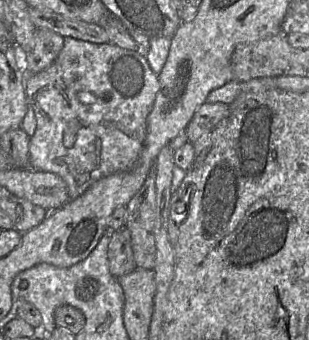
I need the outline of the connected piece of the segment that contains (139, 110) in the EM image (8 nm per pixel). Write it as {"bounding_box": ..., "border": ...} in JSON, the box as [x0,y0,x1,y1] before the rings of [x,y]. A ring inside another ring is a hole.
{"bounding_box":[25,37,159,200],"border":[[[64,37],[63,48],[54,62],[45,70],[27,74],[25,90],[28,104],[32,105],[37,120],[35,134],[30,138],[30,168],[35,171],[51,172],[60,176],[67,184],[70,200],[80,197],[94,182],[113,173],[130,170],[136,164],[146,138],[147,118],[159,90],[158,76],[151,69],[147,58],[136,52],[123,49],[112,43],[96,44],[71,37]]]}

